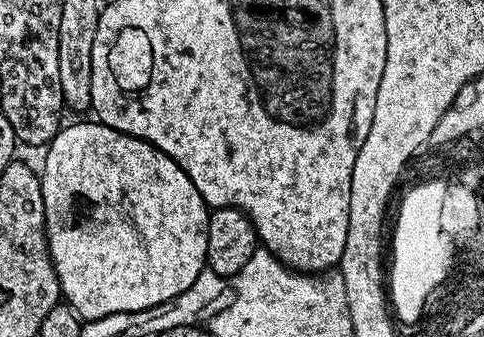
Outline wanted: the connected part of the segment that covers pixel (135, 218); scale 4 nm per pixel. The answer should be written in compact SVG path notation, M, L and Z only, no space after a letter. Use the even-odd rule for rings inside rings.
M96 120L77 122L74 126L62 125L44 154L45 170L40 171L40 176L49 255L59 276L64 301L73 307L76 314L81 315L84 310L87 312L91 310L92 320L99 318L99 312L107 312L107 316L119 312L139 312L158 306L161 302L170 302L172 298L187 292L191 284L195 284L195 280L207 266L205 261L207 224L211 210L205 205L203 196L199 196L199 188L195 188L187 172L183 172L183 168L179 168L179 164L175 164L171 156L167 156L142 138L124 134ZM75 192L77 196L83 194L89 200L95 200L95 196L105 198L105 202L101 204L103 210L115 212L111 216L111 226L107 222L97 220L97 224L89 226L87 238L77 238L77 230L71 228L73 222L69 216L69 208L73 202L71 198L75 198L73 196ZM67 224L71 232L61 232L61 228L65 228ZM151 248L153 248L153 296L149 296L149 288L145 286L147 276L141 268L141 260L143 256L151 256Z

